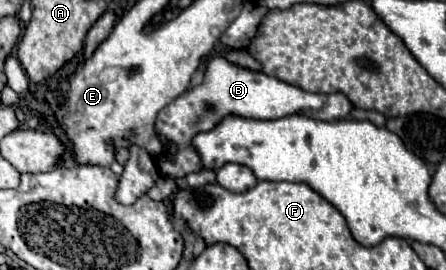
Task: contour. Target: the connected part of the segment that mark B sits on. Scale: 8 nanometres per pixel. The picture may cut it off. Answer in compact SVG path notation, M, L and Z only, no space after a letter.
M217 56L209 62L205 80L201 86L195 86L191 92L181 94L177 100L167 104L155 122L155 132L163 144L175 144L175 146L185 146L177 148L175 156L163 156L157 164L163 176L185 176L189 172L197 172L203 168L201 158L197 152L191 148L191 138L197 132L207 132L211 130L223 116L227 114L237 114L243 118L261 118L261 120L273 120L273 118L283 118L289 114L305 114L309 118L317 120L345 120L349 118L349 112L353 110L353 104L349 98L341 92L335 94L311 94L305 92L297 86L285 84L273 76L267 76L263 72L251 72L245 68L239 68L235 64L229 64L225 58Z

